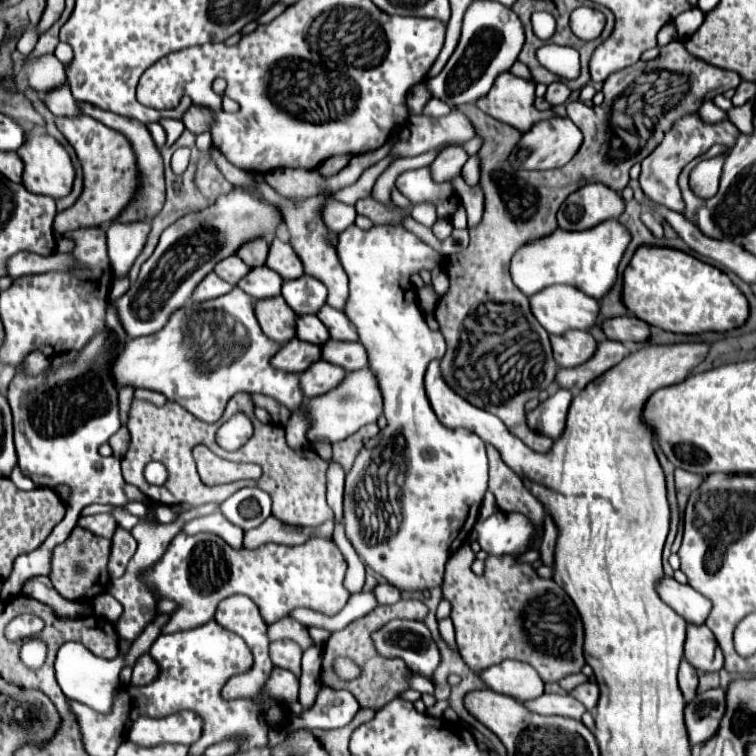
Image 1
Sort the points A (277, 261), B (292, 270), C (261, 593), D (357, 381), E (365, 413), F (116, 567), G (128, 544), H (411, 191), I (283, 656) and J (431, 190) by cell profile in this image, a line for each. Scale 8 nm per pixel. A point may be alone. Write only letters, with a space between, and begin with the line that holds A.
A B
C
D E
F G
H J
I

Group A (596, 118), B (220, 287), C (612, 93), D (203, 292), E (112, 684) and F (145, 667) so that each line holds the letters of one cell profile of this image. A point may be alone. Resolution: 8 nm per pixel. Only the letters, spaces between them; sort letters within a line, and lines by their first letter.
A C
B D
E
F

